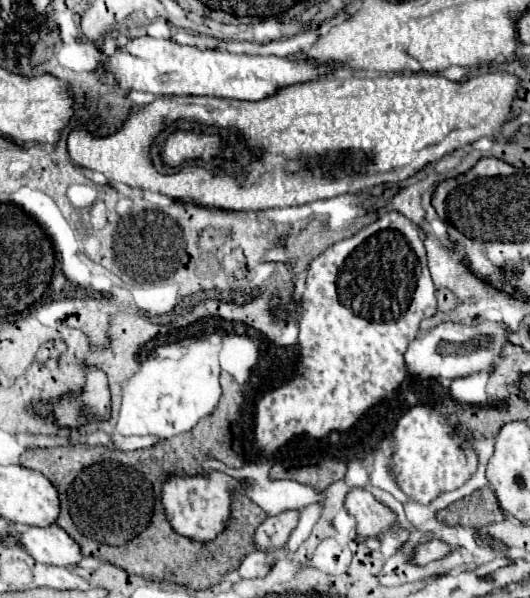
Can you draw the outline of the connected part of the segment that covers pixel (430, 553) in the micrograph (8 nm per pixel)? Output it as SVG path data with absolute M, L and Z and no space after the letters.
M428 541L428 543L422 543L420 547L416 547L414 561L420 563L420 565L424 565L428 561L444 557L448 551L450 551L450 547L446 543L442 543L442 541Z

